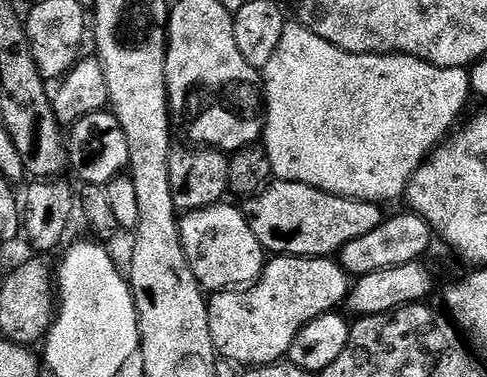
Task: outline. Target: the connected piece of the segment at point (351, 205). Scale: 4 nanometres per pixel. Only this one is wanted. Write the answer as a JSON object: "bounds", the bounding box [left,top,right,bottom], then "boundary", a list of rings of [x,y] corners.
{"bounds":[243,180,382,258],"boundary":[[[286,180],[262,187],[256,196],[246,199],[243,204],[249,225],[266,253],[322,258],[340,253],[347,242],[355,242],[355,238],[363,238],[363,234],[371,234],[371,230],[382,224],[381,208],[380,203],[372,200],[350,200],[348,196],[335,196],[332,192],[320,192],[306,184]]]}

